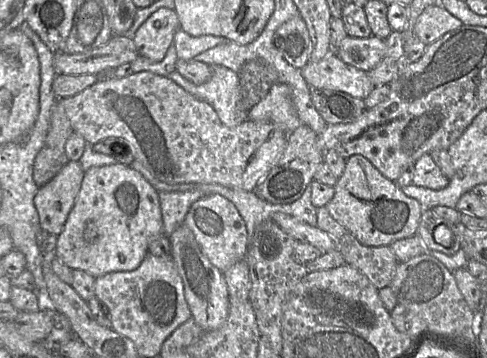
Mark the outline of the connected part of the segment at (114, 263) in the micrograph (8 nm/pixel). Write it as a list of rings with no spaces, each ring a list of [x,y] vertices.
[[[119,163],[91,167],[84,172],[74,206],[58,235],[55,256],[72,270],[83,270],[94,278],[111,272],[133,271],[149,252],[150,242],[161,234],[163,221],[158,192],[139,172]]]

